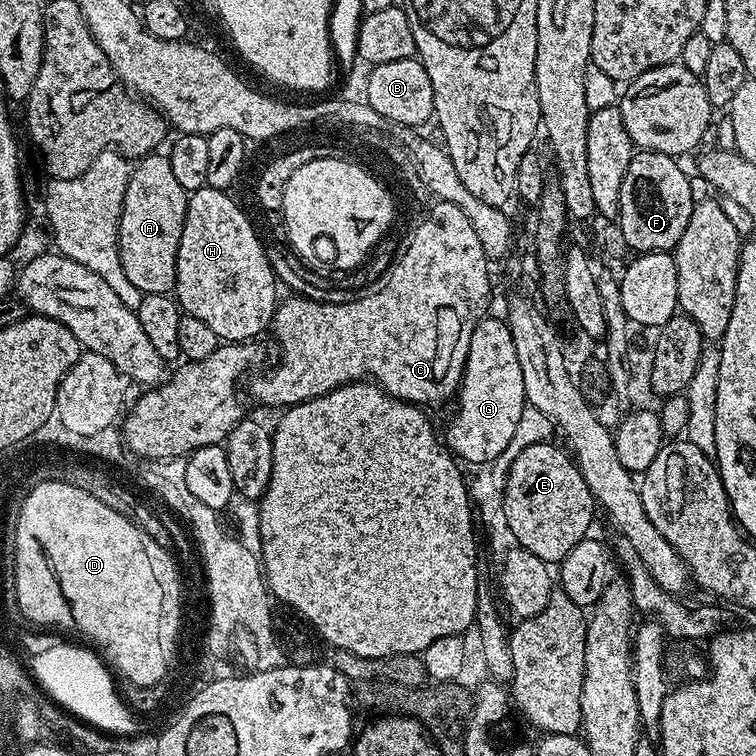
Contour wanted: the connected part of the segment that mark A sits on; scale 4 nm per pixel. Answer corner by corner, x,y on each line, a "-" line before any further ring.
149,154
135,161
122,206
119,243
122,268
131,285
143,294
168,294
176,287
178,242
182,242
188,197
189,193
176,180
167,155

